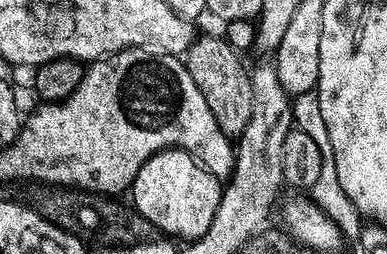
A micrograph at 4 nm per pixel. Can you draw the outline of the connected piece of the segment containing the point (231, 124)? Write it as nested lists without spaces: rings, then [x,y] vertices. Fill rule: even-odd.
[[[221,34],[198,35],[183,55],[184,71],[191,74],[195,86],[199,86],[199,94],[203,94],[207,106],[211,106],[211,114],[219,130],[230,138],[240,138],[251,120],[252,78],[250,69],[245,69],[241,58],[242,53],[234,49]]]

